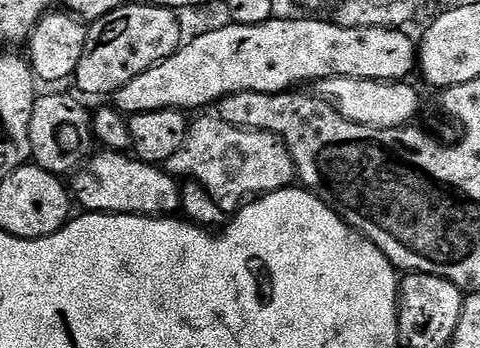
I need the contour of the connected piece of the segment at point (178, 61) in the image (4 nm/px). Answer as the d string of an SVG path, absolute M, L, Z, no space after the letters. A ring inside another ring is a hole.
M272 18L257 26L241 26L230 22L224 28L215 28L212 32L203 32L186 41L169 58L157 66L137 74L125 82L113 94L114 107L130 118L137 114L156 112L157 110L192 110L203 108L206 104L218 105L220 100L242 92L286 92L296 86L303 86L306 80L318 82L329 78L361 78L362 80L390 80L403 82L410 72L417 68L417 44L410 40L406 31L398 28L350 28L337 26L330 19L323 20L279 20Z

